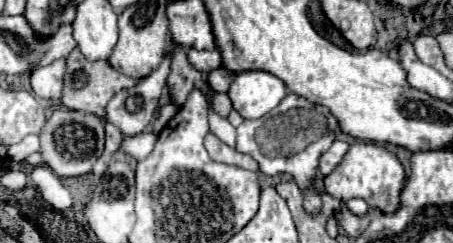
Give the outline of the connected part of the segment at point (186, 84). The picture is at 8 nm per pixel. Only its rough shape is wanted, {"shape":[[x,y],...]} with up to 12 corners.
{"shape":[[178,45],[168,77],[170,97],[180,107],[188,93],[208,85]]}

